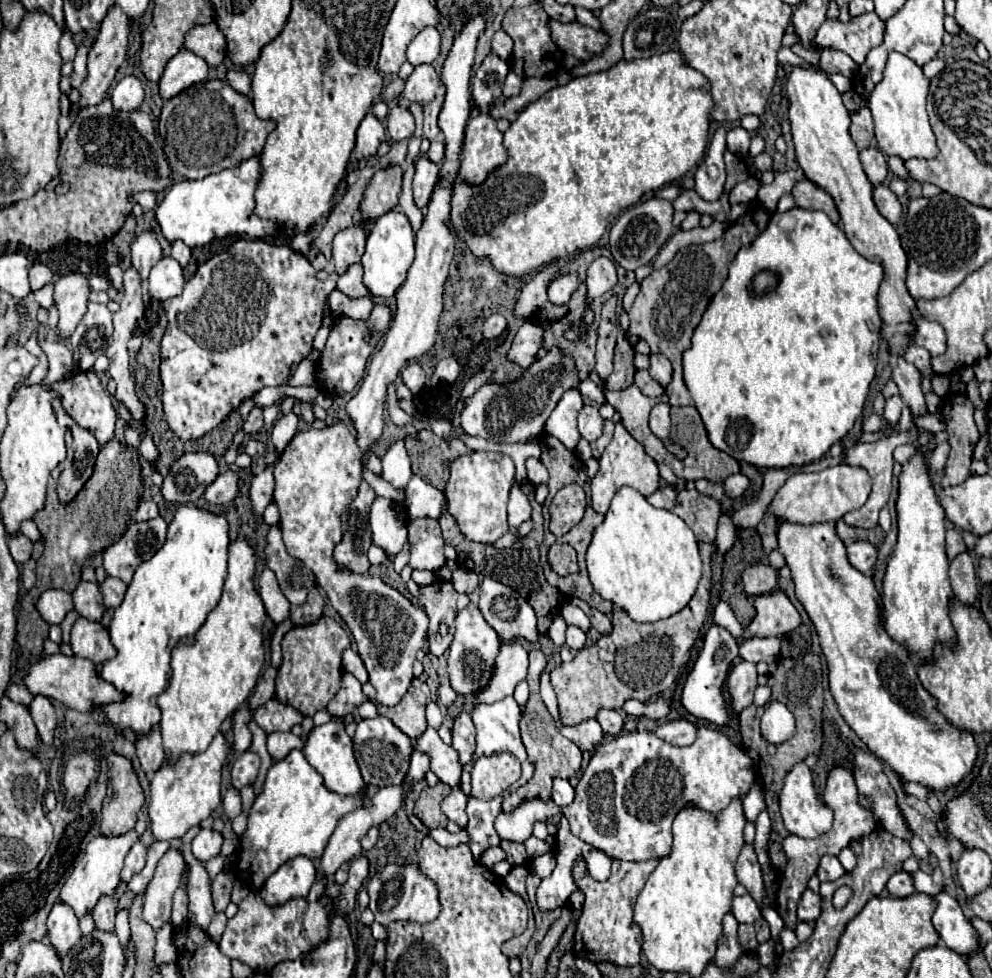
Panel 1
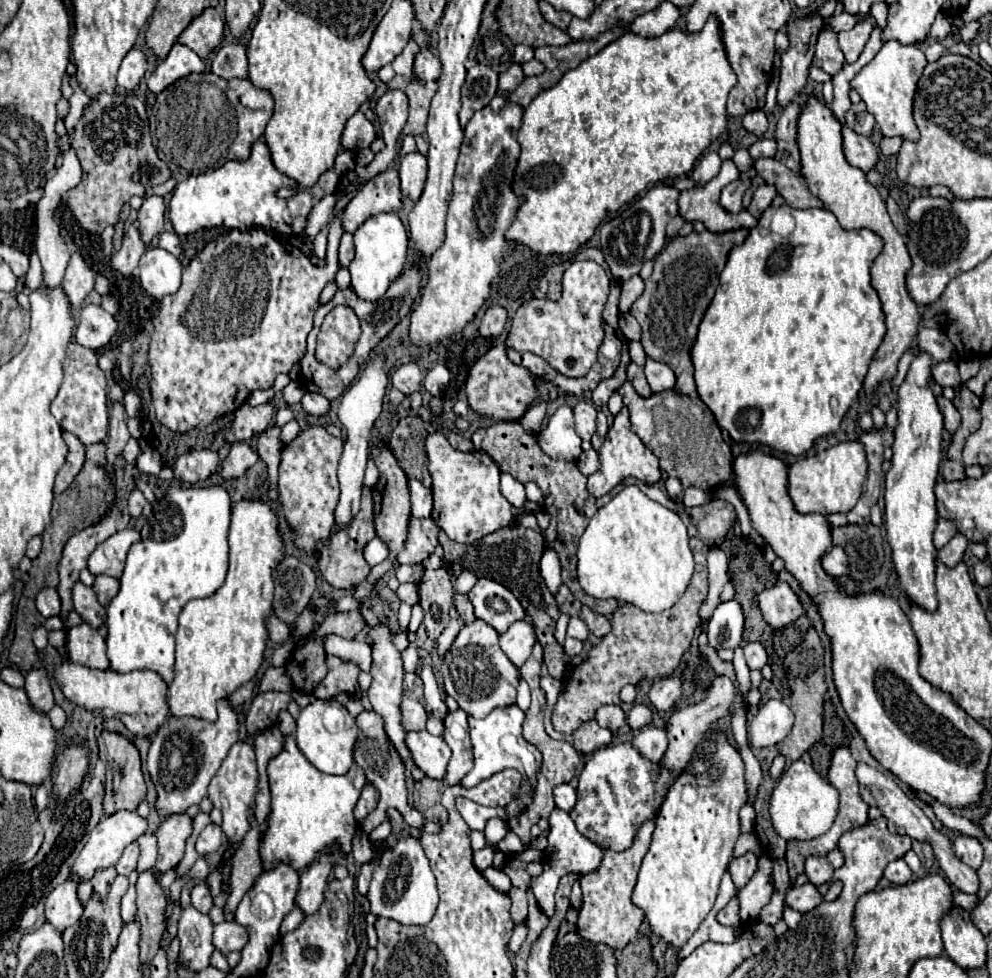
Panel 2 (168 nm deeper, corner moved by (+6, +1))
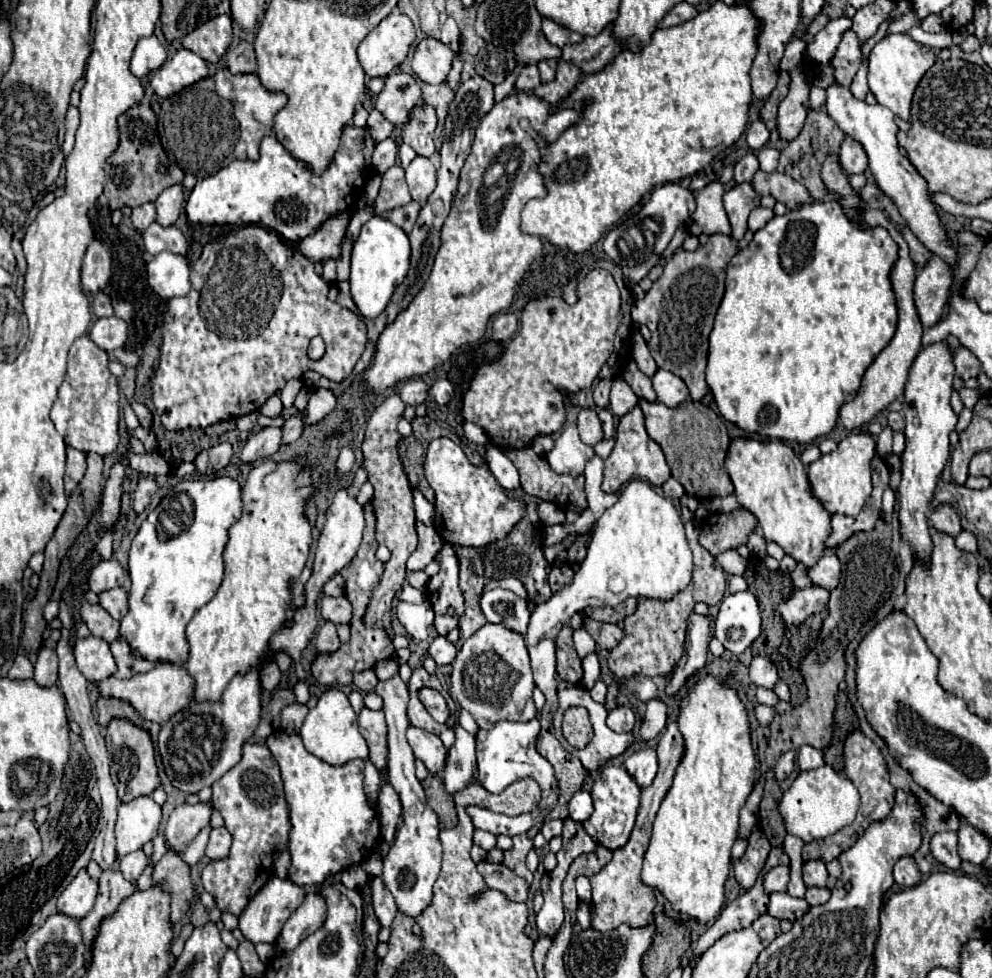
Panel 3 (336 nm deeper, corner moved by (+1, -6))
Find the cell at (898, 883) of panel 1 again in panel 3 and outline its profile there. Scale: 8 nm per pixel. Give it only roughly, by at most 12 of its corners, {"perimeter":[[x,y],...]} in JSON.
{"perimeter":[[900,857],[894,879],[902,887],[914,887],[922,873],[914,857]]}

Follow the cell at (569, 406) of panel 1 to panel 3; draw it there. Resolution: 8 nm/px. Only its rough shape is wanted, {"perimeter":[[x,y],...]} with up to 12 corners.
{"perimeter":[[568,423],[546,455],[552,471],[578,477],[594,457]]}

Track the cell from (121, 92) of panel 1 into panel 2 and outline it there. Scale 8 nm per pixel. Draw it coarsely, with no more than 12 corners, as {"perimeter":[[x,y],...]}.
{"perimeter":[[133,48],[121,62],[117,88],[133,92],[147,68],[145,54]]}

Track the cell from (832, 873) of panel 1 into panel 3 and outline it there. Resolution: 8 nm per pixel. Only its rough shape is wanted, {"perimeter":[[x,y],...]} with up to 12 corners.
{"perimeter":[[806,861],[802,879],[806,887],[824,887],[828,871],[822,861]]}

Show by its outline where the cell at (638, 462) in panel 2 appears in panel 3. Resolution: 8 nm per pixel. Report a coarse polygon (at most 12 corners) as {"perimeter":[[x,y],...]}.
{"perimeter":[[638,405],[620,419],[604,461],[602,491],[632,477],[660,487],[670,477]]}

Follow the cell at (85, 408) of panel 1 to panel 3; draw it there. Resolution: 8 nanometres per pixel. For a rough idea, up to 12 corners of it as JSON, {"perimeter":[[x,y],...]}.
{"perimeter":[[74,341],[52,407],[66,445],[118,447],[118,383],[106,351]]}

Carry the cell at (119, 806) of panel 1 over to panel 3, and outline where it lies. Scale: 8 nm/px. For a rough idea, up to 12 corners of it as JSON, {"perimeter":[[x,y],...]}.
{"perimeter":[[112,719],[110,771],[120,801],[158,785],[146,729]]}

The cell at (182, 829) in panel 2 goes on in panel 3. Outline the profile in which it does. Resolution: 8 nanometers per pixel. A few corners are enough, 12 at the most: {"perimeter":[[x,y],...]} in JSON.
{"perimeter":[[212,801],[178,805],[166,823],[170,849],[182,853],[210,823]]}

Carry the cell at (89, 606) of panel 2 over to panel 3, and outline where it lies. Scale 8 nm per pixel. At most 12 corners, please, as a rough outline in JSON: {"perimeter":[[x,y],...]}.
{"perimeter":[[82,599],[82,621],[106,643],[120,639],[120,623]]}

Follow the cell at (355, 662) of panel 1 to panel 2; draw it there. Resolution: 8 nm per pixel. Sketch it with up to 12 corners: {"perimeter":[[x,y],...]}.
{"perimeter":[[339,636],[325,640],[325,652],[343,662],[371,666],[371,646]]}

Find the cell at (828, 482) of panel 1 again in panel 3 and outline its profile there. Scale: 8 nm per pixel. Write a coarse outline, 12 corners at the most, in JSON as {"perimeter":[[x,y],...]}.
{"perimeter":[[852,433],[810,463],[830,515],[858,515],[872,492],[876,441]]}

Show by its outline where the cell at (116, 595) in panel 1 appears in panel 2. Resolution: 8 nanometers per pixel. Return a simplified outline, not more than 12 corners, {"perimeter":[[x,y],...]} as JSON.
{"perimeter":[[101,574],[93,590],[99,604],[107,604],[117,596],[119,580]]}

